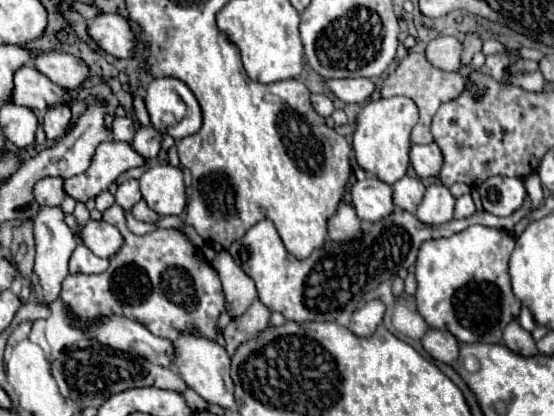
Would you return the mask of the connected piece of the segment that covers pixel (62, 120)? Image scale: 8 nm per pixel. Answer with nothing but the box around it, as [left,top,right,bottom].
[43,105,71,141]

